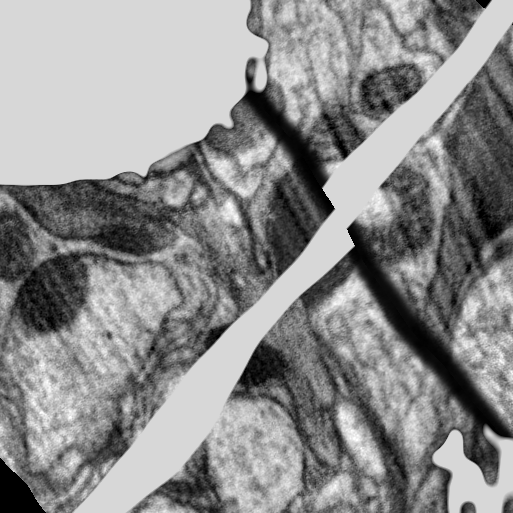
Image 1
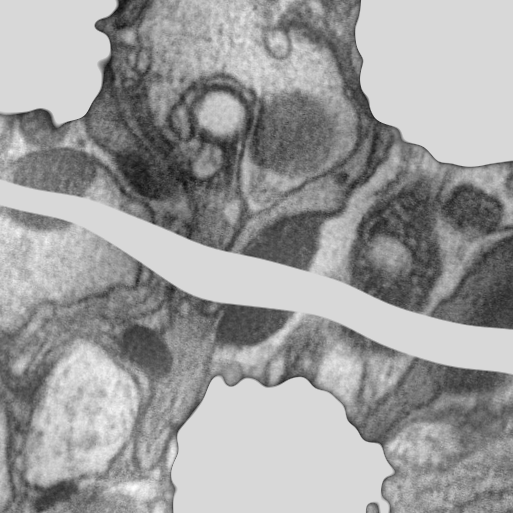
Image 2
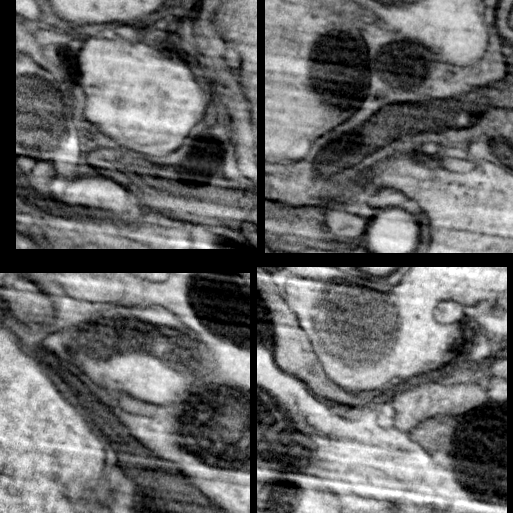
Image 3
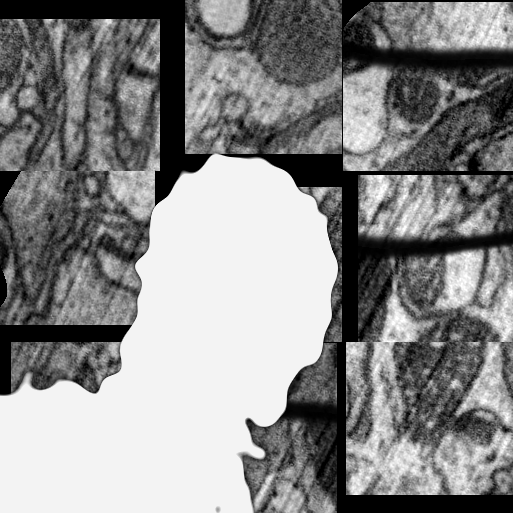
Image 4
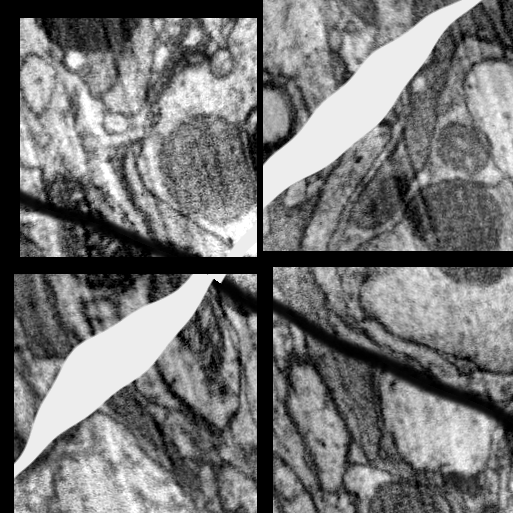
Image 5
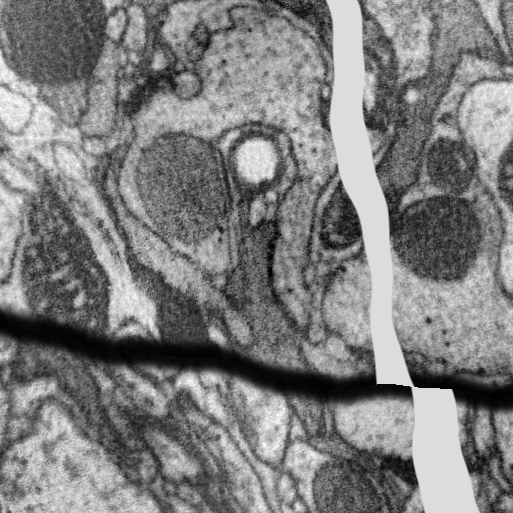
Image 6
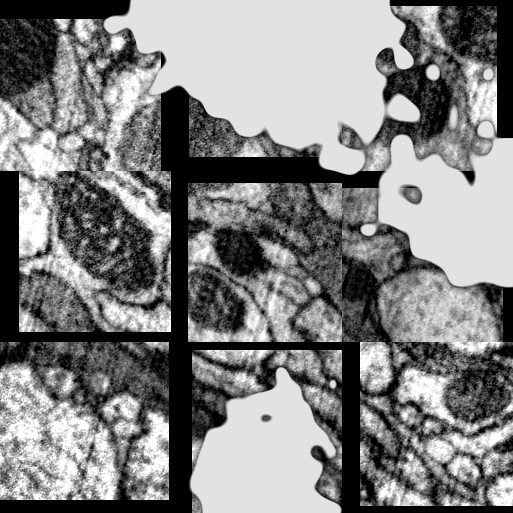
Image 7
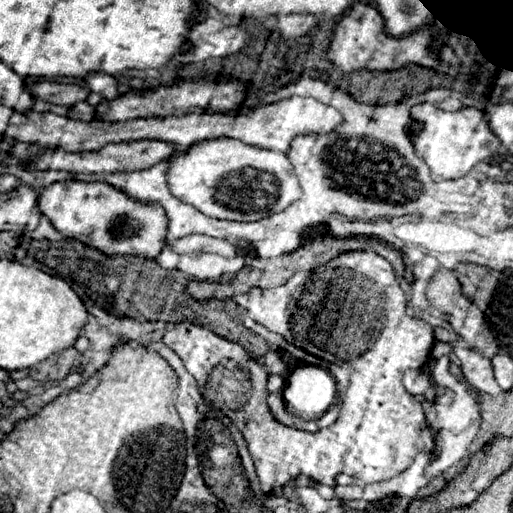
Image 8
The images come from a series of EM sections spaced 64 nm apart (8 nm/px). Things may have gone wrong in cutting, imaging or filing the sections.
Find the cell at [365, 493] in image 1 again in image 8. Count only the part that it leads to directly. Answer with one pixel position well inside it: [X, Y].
[0, 184]

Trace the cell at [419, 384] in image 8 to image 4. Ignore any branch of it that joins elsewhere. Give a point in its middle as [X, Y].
[232, 108]

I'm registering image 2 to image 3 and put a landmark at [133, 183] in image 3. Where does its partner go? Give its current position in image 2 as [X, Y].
[170, 420]

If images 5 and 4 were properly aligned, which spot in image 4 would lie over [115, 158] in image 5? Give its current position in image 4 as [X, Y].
[361, 436]

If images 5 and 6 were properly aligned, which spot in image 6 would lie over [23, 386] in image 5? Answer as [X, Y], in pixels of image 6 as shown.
[2, 402]

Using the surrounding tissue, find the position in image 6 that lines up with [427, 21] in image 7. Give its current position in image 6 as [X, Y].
[490, 157]

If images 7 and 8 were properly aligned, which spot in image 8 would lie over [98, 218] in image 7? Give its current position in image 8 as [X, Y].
[369, 178]

